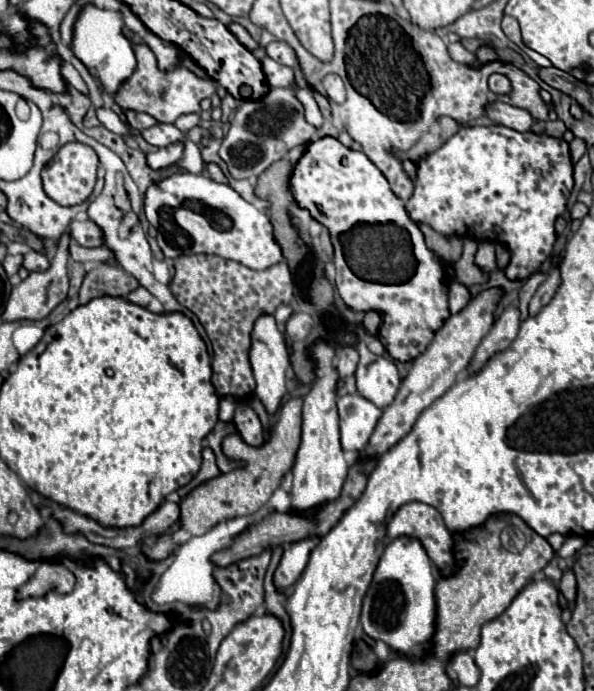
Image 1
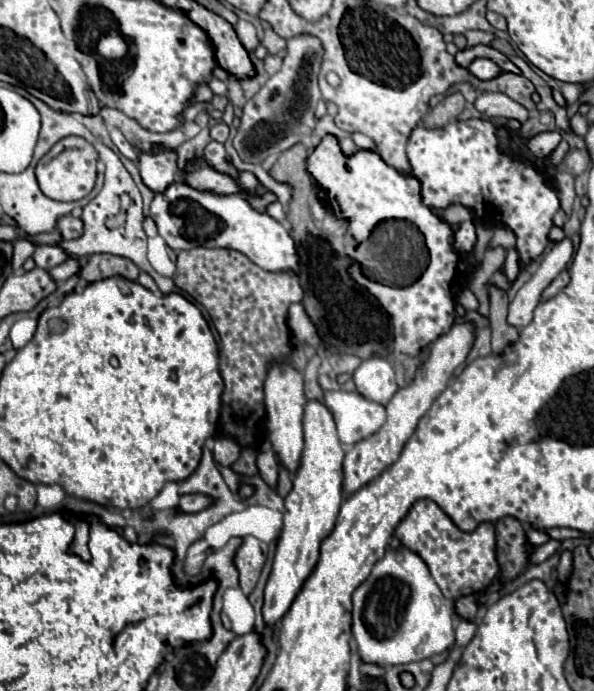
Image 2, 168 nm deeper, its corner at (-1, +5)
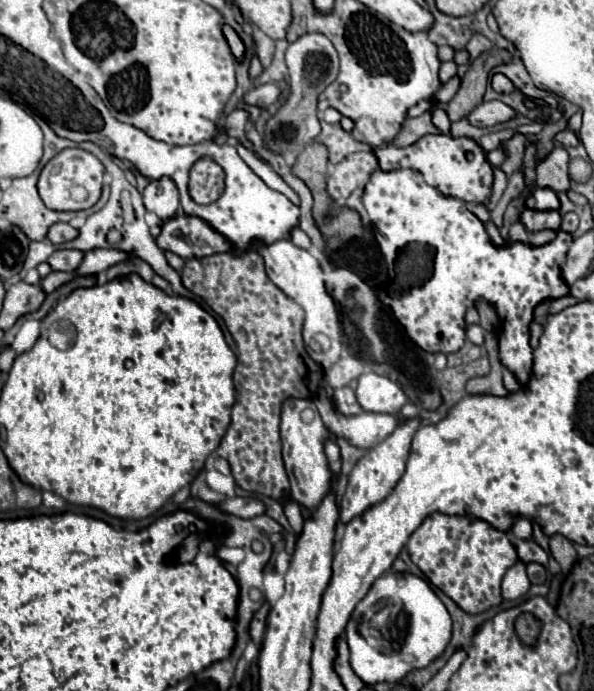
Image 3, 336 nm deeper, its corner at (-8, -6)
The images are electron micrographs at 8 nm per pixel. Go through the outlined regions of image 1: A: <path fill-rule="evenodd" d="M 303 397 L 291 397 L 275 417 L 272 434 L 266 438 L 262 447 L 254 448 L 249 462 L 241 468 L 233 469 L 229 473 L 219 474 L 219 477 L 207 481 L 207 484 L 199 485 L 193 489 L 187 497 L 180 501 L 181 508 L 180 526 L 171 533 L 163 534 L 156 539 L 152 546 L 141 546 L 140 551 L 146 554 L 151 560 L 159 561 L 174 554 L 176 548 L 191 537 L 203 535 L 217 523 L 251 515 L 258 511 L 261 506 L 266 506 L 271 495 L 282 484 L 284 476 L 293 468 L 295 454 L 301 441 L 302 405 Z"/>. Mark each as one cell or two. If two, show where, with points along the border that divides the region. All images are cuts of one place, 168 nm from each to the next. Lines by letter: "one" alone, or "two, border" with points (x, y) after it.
A: one

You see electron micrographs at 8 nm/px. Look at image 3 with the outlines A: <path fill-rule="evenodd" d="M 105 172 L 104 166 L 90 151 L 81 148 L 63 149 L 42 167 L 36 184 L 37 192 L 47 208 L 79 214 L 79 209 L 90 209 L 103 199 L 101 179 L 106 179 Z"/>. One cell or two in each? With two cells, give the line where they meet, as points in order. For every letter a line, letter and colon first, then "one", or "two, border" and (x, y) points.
A: one

